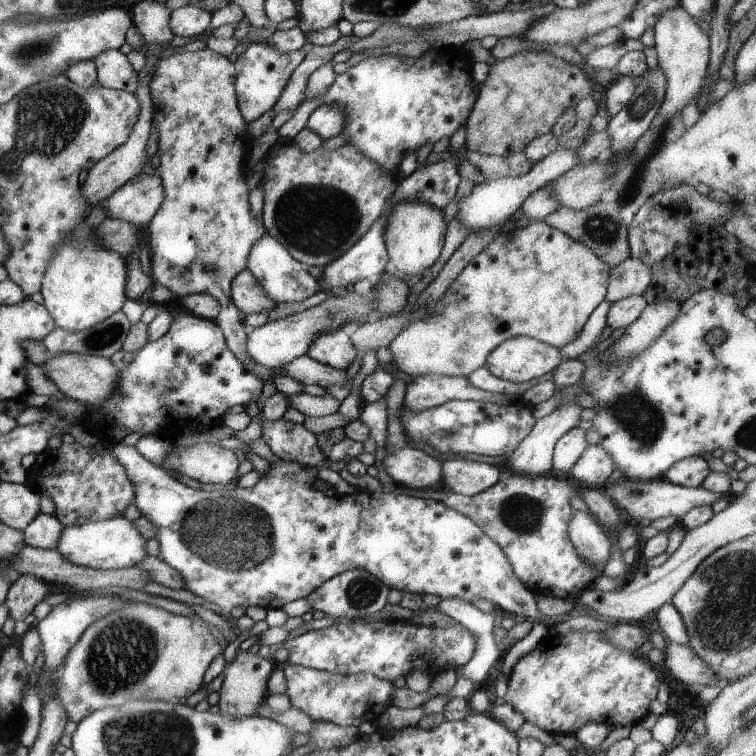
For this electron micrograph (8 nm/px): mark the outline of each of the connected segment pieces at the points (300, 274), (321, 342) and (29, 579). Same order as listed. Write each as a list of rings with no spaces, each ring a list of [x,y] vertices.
[[[267,232],[253,241],[247,253],[246,267],[263,290],[277,303],[307,298],[318,288],[315,278],[307,273],[308,266],[297,262],[285,247]]]
[[[343,328],[324,335],[320,334],[306,352],[309,358],[338,371],[345,371],[357,354],[349,335],[345,334]]]
[[[19,575],[11,584],[6,585],[3,604],[7,607],[8,617],[14,621],[22,621],[31,614],[32,608],[42,600],[42,596],[50,592],[50,587],[51,585],[34,579],[31,575]]]

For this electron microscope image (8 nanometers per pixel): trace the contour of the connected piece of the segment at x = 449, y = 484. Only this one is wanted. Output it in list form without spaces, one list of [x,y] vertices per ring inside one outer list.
[[[462,460],[441,463],[442,484],[453,493],[473,496],[501,478],[501,469],[489,464]]]

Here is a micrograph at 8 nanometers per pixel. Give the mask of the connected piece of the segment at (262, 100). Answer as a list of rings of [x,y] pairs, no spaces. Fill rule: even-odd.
[[[248,43],[245,51],[232,63],[234,68],[234,91],[241,118],[245,124],[261,116],[277,102],[283,88],[288,83],[291,72],[303,60],[305,52],[297,49],[280,53],[263,43]]]

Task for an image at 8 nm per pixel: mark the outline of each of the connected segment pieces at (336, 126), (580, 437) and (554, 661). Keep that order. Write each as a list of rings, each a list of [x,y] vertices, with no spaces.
[[[323,103],[315,107],[305,123],[305,127],[316,132],[323,141],[339,134],[343,125],[344,114],[335,103]]]
[[[579,427],[565,431],[554,444],[552,452],[552,472],[561,475],[568,473],[573,463],[589,446],[586,432]]]
[[[574,631],[564,636],[545,635],[537,648],[520,658],[511,669],[509,684],[502,696],[522,716],[523,720],[547,733],[574,734],[586,722],[625,726],[635,725],[648,711],[647,704],[655,698],[661,679],[655,667],[643,654],[625,652],[611,646],[602,632]]]

